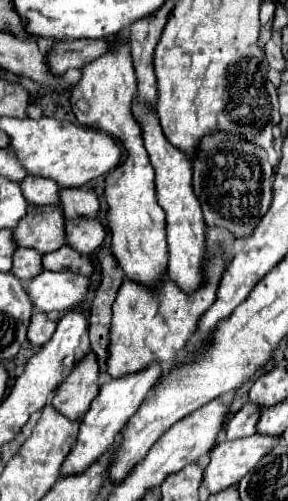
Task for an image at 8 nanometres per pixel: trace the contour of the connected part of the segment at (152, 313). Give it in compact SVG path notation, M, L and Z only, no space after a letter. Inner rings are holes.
M207 227L207 249L205 249L205 273L207 283L199 291L187 295L175 287L171 279L163 279L159 289L149 289L133 281L125 281L113 303L113 321L109 329L109 359L107 373L113 379L125 377L129 373L143 371L151 363L171 365L177 353L187 345L191 335L197 331L201 315L213 305L219 277L223 273L223 255L233 245L233 235L225 235L221 229Z

